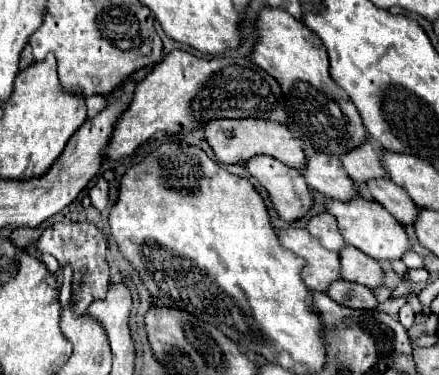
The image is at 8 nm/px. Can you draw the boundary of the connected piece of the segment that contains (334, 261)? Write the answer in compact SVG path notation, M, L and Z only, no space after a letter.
M281 228L277 238L283 248L305 260L301 278L309 290L327 292L327 286L339 280L339 254L323 248L305 228Z

